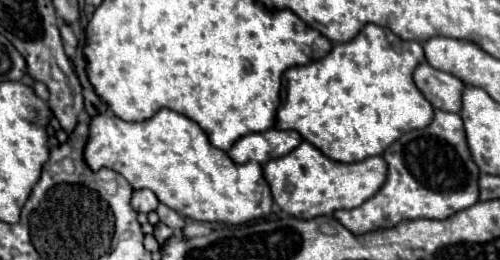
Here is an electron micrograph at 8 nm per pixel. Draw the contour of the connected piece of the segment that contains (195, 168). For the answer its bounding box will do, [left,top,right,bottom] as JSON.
[84,108,272,224]

